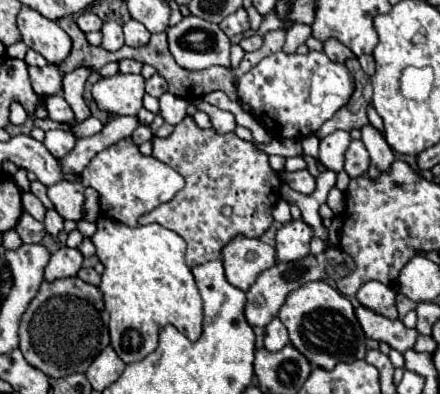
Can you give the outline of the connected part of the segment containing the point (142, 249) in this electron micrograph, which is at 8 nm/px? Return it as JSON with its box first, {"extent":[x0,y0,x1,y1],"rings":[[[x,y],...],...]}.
{"extent":[91,219,203,365],"rings":[[[99,219],[91,241],[97,247],[97,257],[105,265],[99,289],[105,309],[111,315],[111,347],[125,365],[153,353],[159,331],[165,325],[175,325],[189,341],[201,337],[203,301],[193,273],[185,265],[185,241],[177,233],[157,223],[131,229],[113,219]]]}

